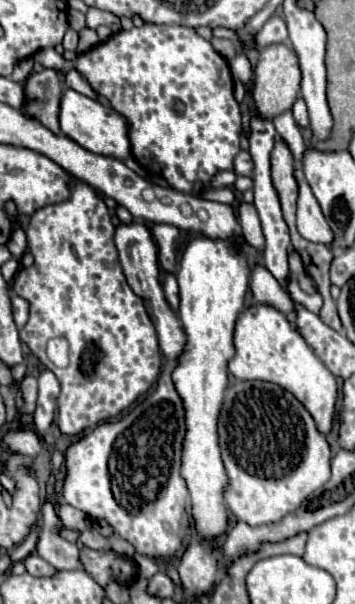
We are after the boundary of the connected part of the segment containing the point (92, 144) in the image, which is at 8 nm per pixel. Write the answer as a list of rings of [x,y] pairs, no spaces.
[[[64,89],[62,99],[60,99],[60,129],[62,133],[76,141],[80,147],[98,153],[98,155],[110,155],[116,159],[126,159],[130,157],[130,141],[128,141],[128,125],[122,115],[118,115],[114,109],[108,109],[100,105],[94,99],[88,99],[86,95],[74,91],[74,89]]]

